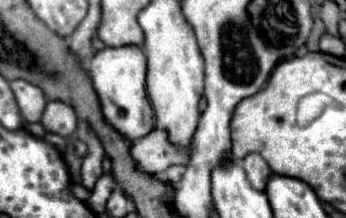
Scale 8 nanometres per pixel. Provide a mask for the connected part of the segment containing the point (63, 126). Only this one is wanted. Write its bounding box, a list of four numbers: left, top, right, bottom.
[41,102,79,138]

